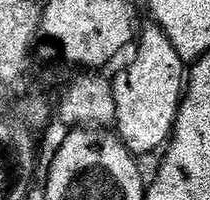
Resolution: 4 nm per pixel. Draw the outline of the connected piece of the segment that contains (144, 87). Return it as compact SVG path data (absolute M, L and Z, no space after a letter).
M155 23L140 30L136 49L133 62L117 78L114 76L111 84L117 112L115 132L129 152L140 159L164 150L172 138L187 84L187 62Z

